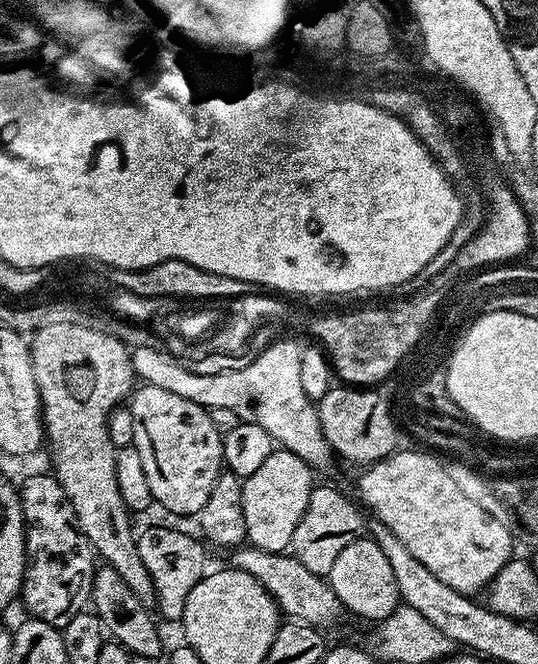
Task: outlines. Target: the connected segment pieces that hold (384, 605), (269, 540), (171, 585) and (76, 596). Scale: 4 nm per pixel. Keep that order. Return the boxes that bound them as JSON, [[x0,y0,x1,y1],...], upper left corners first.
[[326,538,401,622],[242,450,314,553],[136,528,206,621],[19,475,98,630]]

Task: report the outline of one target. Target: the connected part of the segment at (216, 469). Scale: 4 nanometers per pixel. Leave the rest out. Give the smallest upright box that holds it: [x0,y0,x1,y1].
[130,384,225,517]

